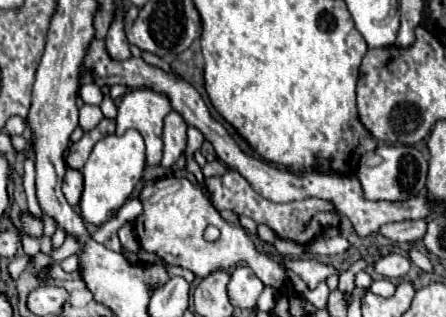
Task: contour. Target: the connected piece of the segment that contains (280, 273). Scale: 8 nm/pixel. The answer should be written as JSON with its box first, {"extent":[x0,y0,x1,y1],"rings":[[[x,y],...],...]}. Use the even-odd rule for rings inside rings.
{"extent":[132,170,286,290],"rings":[[[180,170],[180,172],[182,178],[166,176],[148,182],[140,192],[144,212],[136,218],[132,228],[140,240],[142,250],[156,254],[160,260],[164,260],[170,266],[188,268],[200,278],[208,276],[214,270],[232,270],[238,264],[248,264],[264,284],[280,290],[286,282],[286,272],[272,258],[260,254],[254,248],[254,242],[244,228],[228,224],[220,216],[220,212],[202,192],[202,186],[196,182],[194,174],[190,174],[188,170]],[[210,224],[220,230],[220,238],[216,242],[204,240],[204,230]]]}

